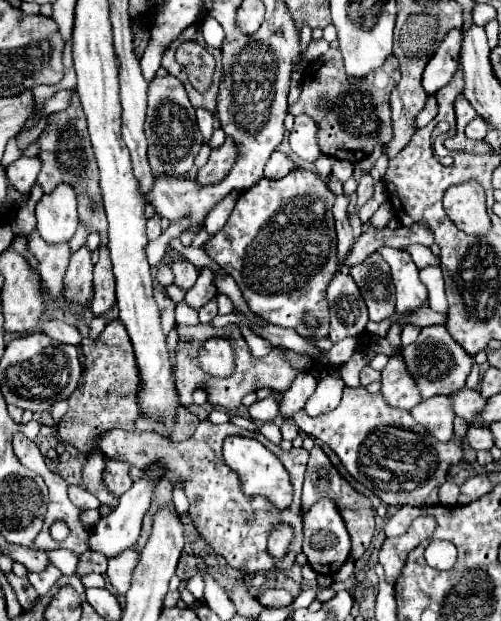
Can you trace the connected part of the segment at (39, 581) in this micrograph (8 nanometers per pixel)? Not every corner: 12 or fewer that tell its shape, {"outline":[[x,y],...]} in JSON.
{"outline":[[48,565],[44,571],[28,571],[38,595],[48,593],[60,579],[60,569]]}

